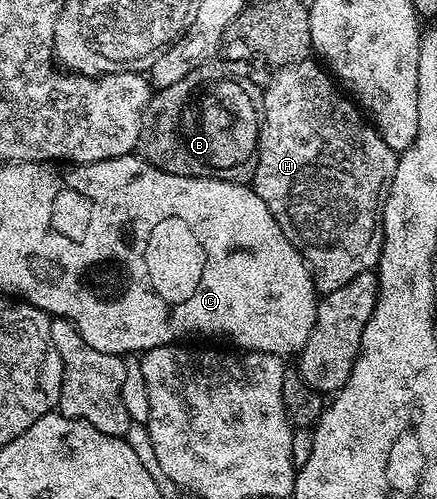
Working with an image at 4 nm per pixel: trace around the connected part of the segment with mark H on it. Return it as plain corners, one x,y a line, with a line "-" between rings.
306,61
287,65
280,73
269,80
263,91
263,114
261,116
261,140
257,142
257,168
251,176
253,192
271,209
275,221
279,221
279,229
283,229
285,236
297,247
297,252
305,258
313,278
317,284
318,292
328,293
350,283
353,278
364,271
373,271
377,266
377,260
381,257
381,214
385,209
385,203
389,200
389,186
395,177
398,152
389,148
387,141
372,122
359,110
358,104
338,84
334,76
320,62

